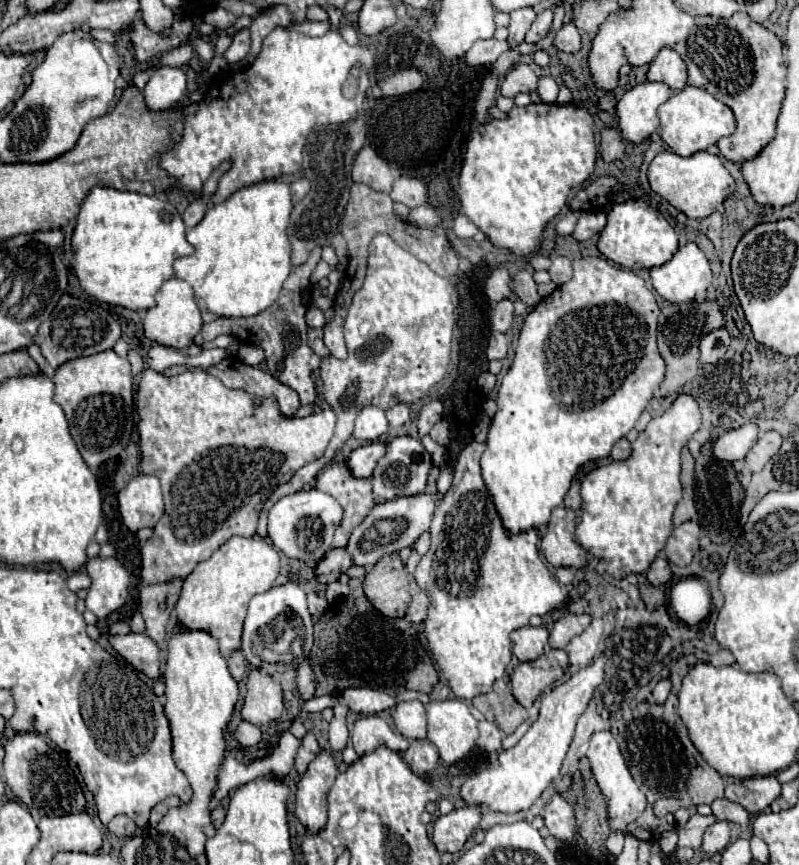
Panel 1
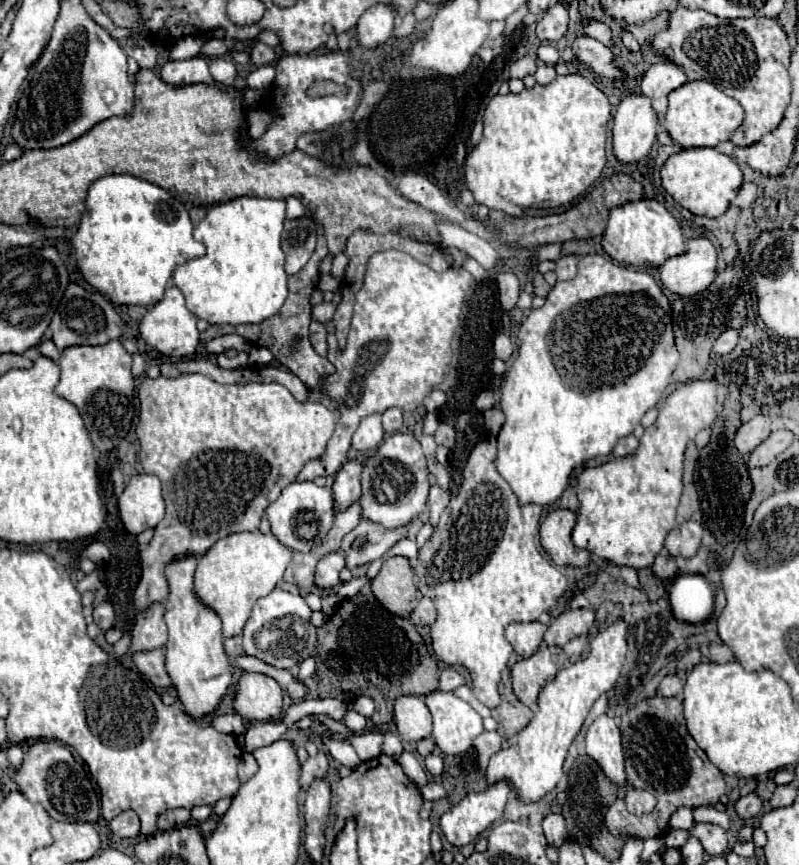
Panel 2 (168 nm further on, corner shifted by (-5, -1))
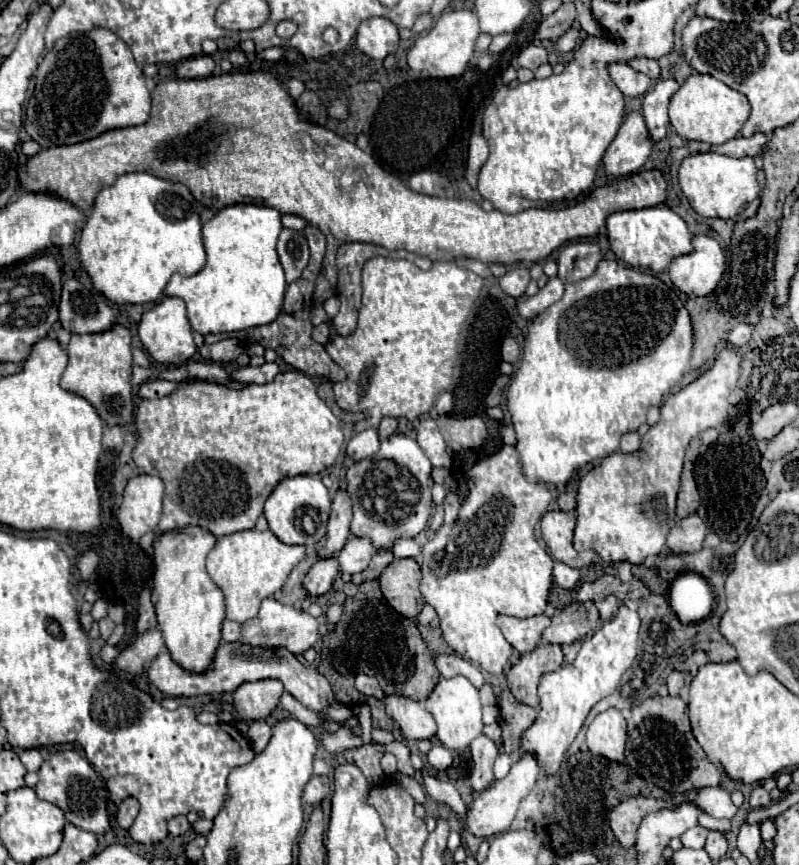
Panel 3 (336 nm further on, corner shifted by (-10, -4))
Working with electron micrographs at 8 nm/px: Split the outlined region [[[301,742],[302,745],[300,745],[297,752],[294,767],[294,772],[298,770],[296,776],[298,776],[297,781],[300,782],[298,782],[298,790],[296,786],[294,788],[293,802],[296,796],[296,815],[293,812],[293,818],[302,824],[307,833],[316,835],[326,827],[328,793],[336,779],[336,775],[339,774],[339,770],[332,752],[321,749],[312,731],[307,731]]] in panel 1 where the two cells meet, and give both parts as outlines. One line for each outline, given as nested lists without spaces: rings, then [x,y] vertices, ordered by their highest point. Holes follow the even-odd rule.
[[[307,731],[307,734],[301,739],[301,742],[302,745],[300,745],[297,752],[294,767],[294,772],[298,770],[298,773],[296,774],[298,777],[301,777],[306,773],[308,766],[318,757],[318,754],[321,751],[321,746],[319,746],[317,738],[314,737],[312,731]]]
[[[321,749],[318,757],[306,769],[306,773],[297,778],[298,790],[295,786],[293,794],[293,802],[296,796],[296,815],[293,812],[293,818],[297,819],[300,824],[307,830],[309,834],[320,833],[327,824],[328,816],[328,793],[331,790],[336,775],[339,774],[336,758],[333,757],[331,751]]]

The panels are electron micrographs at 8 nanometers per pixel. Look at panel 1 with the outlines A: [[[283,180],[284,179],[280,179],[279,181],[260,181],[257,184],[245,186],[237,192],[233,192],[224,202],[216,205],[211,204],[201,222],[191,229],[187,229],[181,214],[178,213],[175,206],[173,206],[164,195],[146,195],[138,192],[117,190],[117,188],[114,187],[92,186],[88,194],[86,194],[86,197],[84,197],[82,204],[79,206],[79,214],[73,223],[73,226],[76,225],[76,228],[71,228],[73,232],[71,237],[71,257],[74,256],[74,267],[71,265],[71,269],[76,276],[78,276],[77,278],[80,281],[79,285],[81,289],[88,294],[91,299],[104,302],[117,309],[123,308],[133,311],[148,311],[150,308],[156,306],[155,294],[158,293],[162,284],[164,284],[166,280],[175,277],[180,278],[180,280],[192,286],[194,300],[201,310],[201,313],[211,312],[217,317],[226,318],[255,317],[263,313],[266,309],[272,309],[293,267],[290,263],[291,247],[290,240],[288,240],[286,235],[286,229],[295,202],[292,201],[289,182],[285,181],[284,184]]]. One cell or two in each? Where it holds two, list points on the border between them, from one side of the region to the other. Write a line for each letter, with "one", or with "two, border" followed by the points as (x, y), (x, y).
A: two, border (187, 229), (185, 238), (194, 250), (187, 255), (181, 255), (173, 262), (174, 276)

